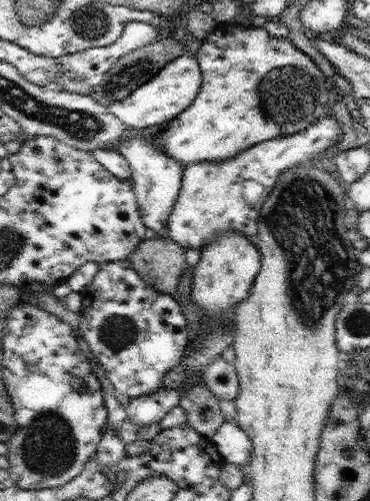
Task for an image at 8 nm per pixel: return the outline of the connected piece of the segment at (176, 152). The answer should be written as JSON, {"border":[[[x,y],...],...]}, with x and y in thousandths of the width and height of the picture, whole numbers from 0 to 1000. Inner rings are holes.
{"border":[[[630,40],[595,44],[557,72],[530,114],[546,142],[546,178],[486,230],[454,244],[449,257],[416,281],[432,299],[481,319],[492,331],[632,315],[703,281],[822,259],[878,230],[876,210],[886,202],[892,160],[822,102],[795,90],[781,72],[746,72],[730,52],[681,50],[665,56],[635,48]]]}

